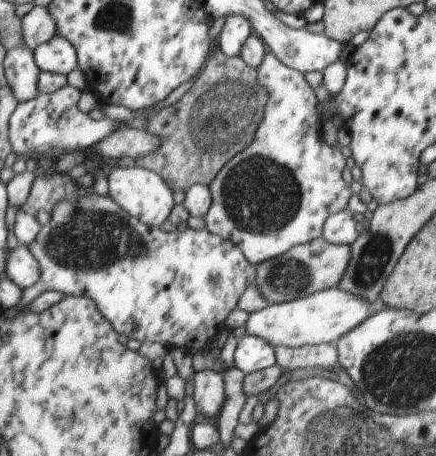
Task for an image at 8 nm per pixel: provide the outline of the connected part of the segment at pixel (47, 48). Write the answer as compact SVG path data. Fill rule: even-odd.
M58 35L36 47L33 57L40 72L67 76L78 66L74 47Z

